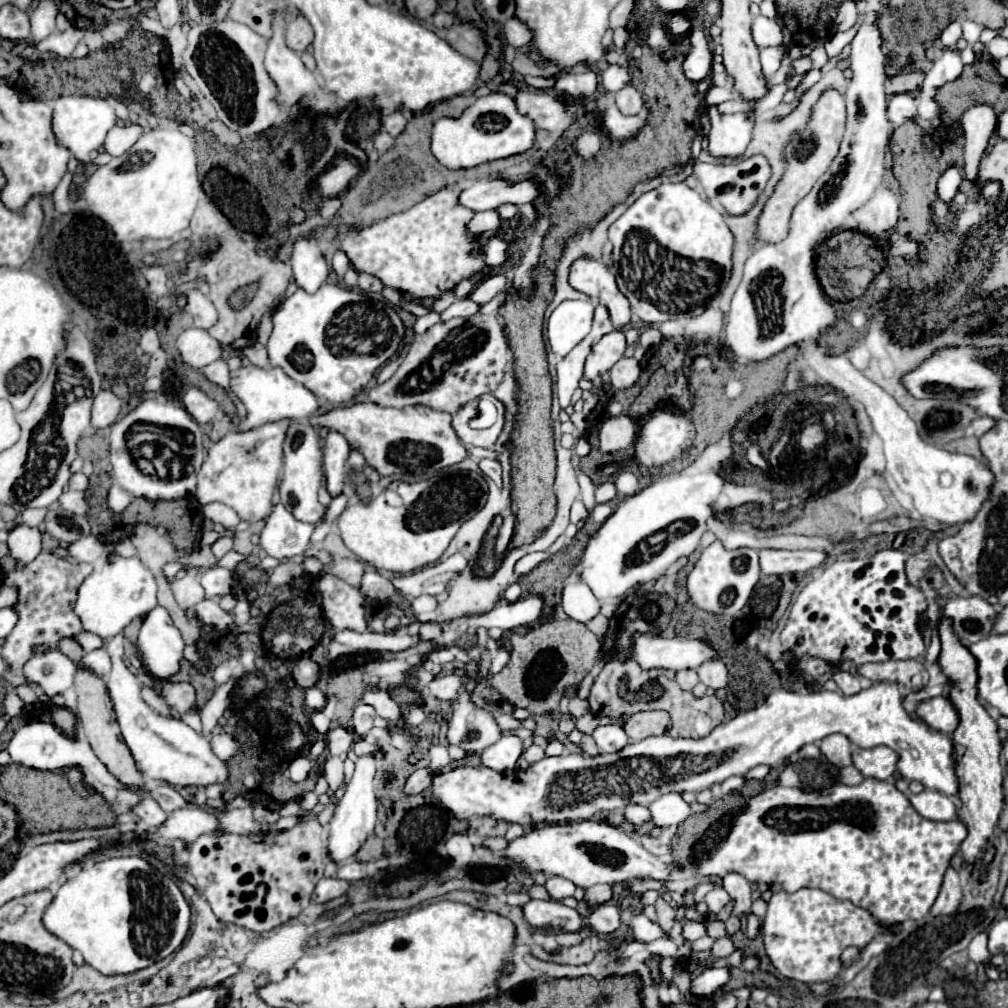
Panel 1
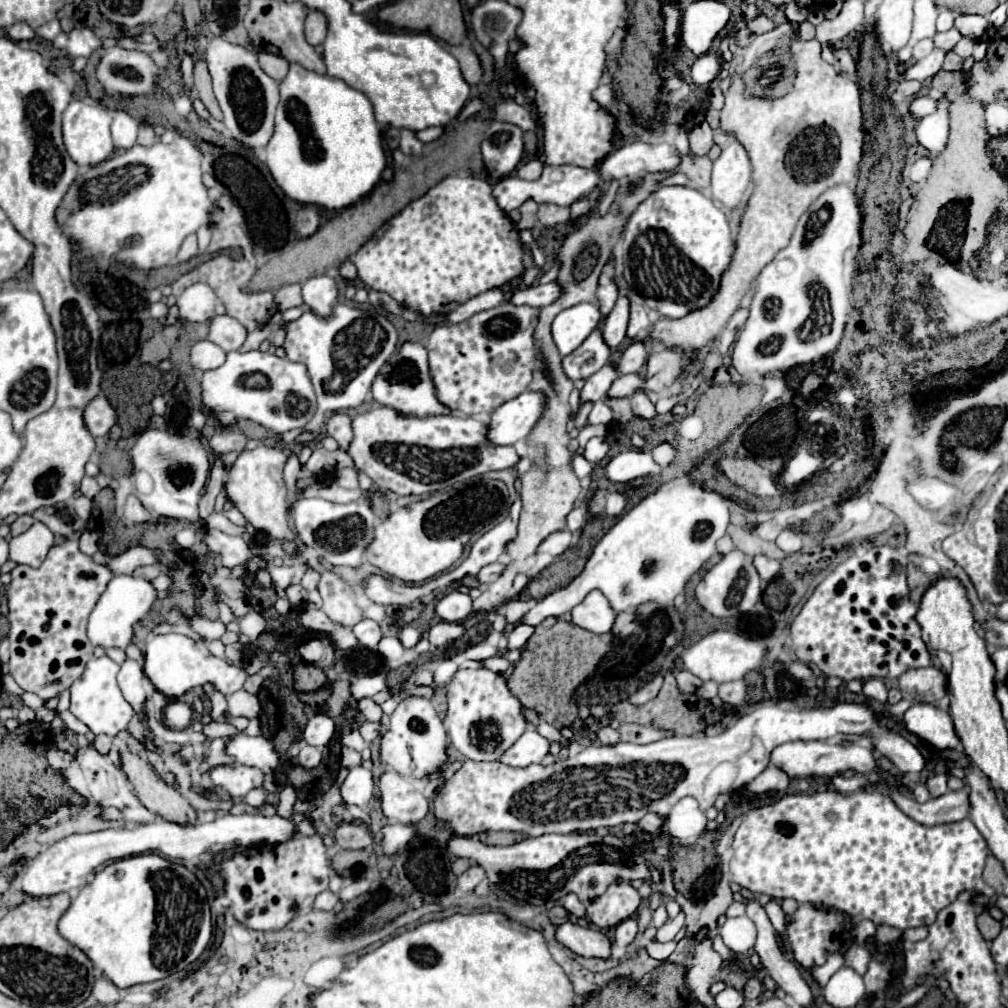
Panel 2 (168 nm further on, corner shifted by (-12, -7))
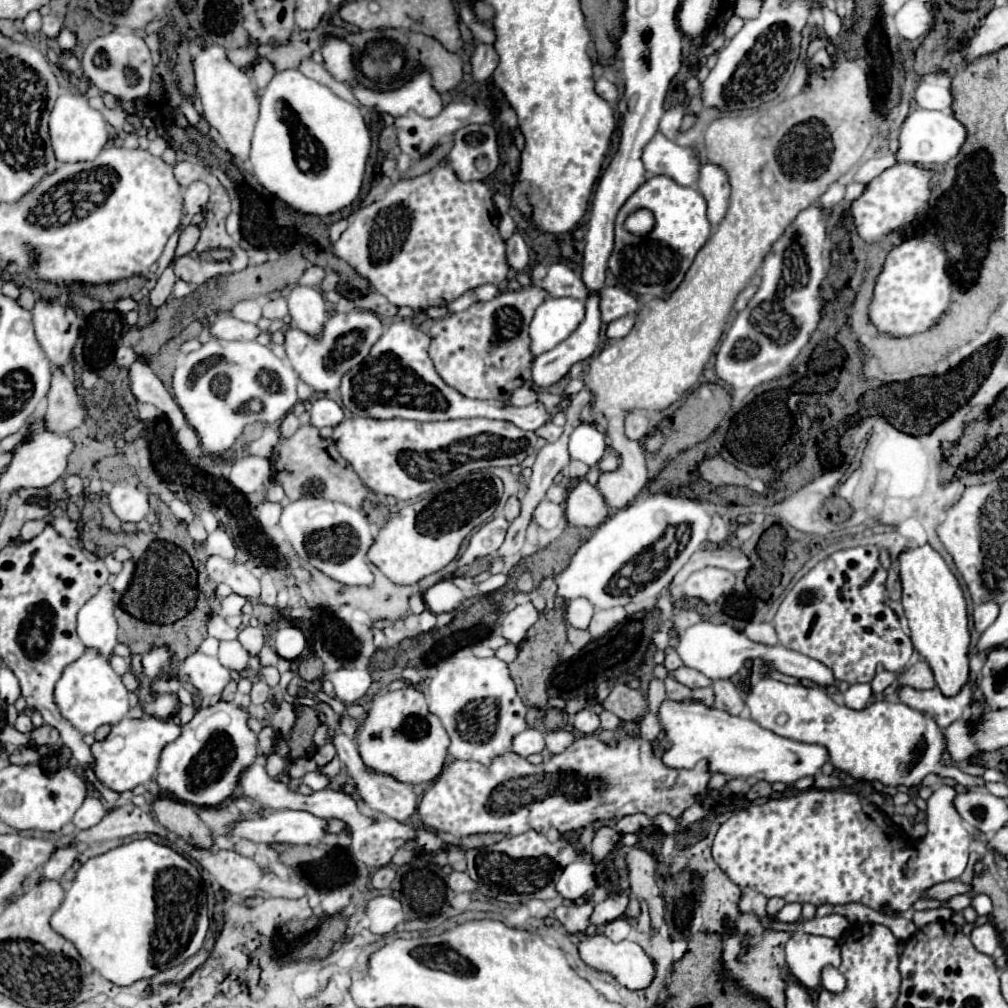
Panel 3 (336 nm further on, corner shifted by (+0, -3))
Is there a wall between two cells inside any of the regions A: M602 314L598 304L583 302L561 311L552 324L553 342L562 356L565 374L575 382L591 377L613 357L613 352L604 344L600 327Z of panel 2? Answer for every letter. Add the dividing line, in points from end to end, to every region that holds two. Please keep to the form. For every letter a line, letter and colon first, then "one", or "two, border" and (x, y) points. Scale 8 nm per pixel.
A: two, border (599, 327), (572, 352), (562, 358)

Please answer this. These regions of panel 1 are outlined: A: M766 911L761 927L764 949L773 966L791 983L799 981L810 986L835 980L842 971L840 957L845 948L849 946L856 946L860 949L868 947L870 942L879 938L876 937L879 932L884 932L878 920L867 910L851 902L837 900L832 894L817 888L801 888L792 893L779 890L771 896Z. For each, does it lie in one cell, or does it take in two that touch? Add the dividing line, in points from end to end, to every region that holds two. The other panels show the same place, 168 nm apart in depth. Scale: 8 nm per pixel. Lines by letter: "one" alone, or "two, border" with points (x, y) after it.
A: one

